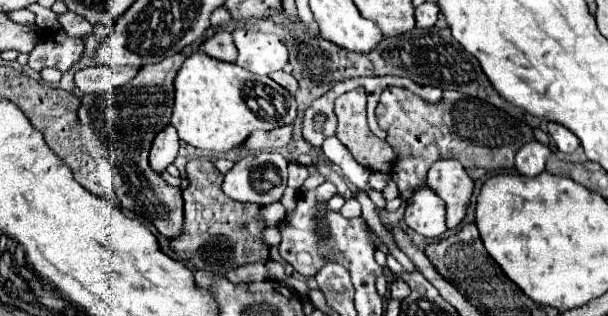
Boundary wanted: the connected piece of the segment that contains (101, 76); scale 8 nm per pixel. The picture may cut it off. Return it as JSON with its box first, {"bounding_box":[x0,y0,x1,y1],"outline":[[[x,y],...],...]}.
{"bounding_box":[75,65,139,93],"outline":[[[99,65],[99,67],[85,67],[75,75],[75,85],[85,93],[103,93],[111,87],[119,87],[129,83],[139,73],[139,67],[133,65]]]}

